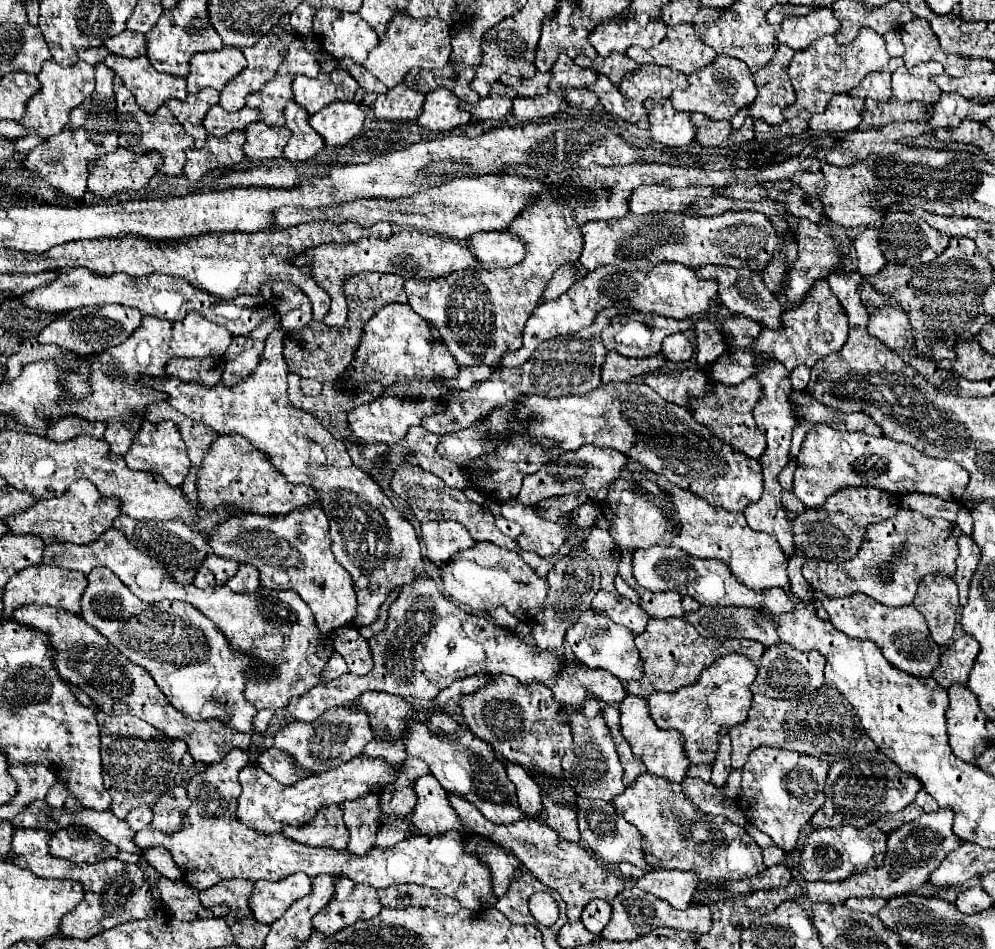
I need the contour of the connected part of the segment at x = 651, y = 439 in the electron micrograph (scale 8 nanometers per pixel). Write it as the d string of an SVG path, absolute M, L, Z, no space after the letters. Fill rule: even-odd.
M609 382L585 396L561 396L553 400L529 394L513 414L523 426L523 432L495 440L495 452L471 462L471 472L481 472L483 482L491 484L491 492L487 488L483 492L495 502L515 498L527 474L537 472L551 458L577 450L583 444L619 450L651 472L665 476L675 486L697 494L709 506L727 512L743 512L763 492L759 460L725 446L705 426L697 424L683 406L665 402L643 382Z

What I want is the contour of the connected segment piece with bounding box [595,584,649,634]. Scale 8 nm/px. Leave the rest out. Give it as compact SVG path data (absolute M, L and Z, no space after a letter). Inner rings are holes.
M611 584L611 602L603 602L603 606L595 604L595 608L597 608L597 610L599 610L599 608L609 608L609 612L605 612L605 614L607 614L613 622L627 626L633 634L641 634L641 632L645 630L645 626L647 626L647 620L649 620L647 612L645 612L639 604L631 604L629 598L621 596L621 594L615 590L613 584Z

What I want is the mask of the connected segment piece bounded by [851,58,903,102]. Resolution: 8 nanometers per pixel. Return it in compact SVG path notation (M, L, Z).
M891 58L889 64L891 64L889 70L867 74L863 78L863 82L857 88L851 90L851 94L861 96L861 98L873 98L877 102L891 100L891 74L895 70L895 64L903 64L903 60L901 58Z

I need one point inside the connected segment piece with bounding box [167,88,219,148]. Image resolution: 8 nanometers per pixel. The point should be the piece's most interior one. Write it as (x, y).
(189, 112)

